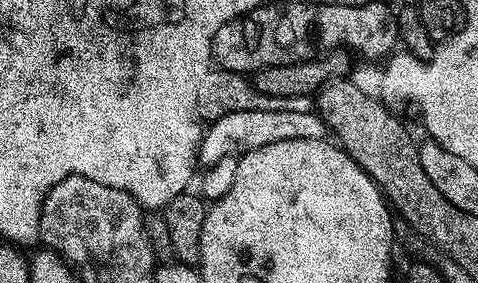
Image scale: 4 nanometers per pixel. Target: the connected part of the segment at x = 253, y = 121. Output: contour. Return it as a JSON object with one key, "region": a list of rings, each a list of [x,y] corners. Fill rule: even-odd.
{"region":[[[260,110],[228,112],[205,128],[201,143],[198,145],[196,161],[201,168],[205,169],[218,163],[222,158],[239,157],[270,143],[283,142],[284,139],[325,140],[327,135],[326,124],[322,117],[314,111],[308,113]]]}

